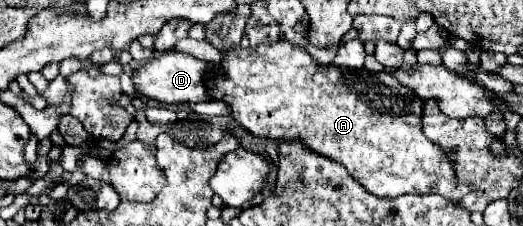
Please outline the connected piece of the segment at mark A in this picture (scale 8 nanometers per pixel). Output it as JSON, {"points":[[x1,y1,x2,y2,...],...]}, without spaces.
{"points":[[278,42,278,44,272,44,272,46,260,46,258,50,254,48,234,48,232,52,226,52,224,54,224,60,220,62,222,68,226,68,226,76,208,76,208,86,210,86,210,92,212,97,216,100,223,100,230,104,232,108,232,116,234,120,244,128,248,130,250,134,258,136,258,138,272,138,272,140,304,140,304,144,308,144,308,148,312,148,314,152,320,152,340,164,346,166,346,170,350,172,350,176,354,176,356,180,360,180,360,184,364,184,364,188,368,188,368,192,372,192,374,196,378,198,396,198,396,196,402,196,402,194,440,194,448,200,460,200,464,194,472,192,470,186,464,186,460,182,456,182,456,172,454,172,454,164,448,156,448,152,444,152,436,142,428,140,422,132,422,102,420,98,404,84,400,84,390,72,382,70,382,72,374,72,374,70,368,70,366,66,360,68,360,70,348,70,340,68,338,72,338,80,334,78,334,70,338,70,334,64,328,64,328,66,320,66,304,48,300,46,294,46,294,44,288,44,288,42]]}

